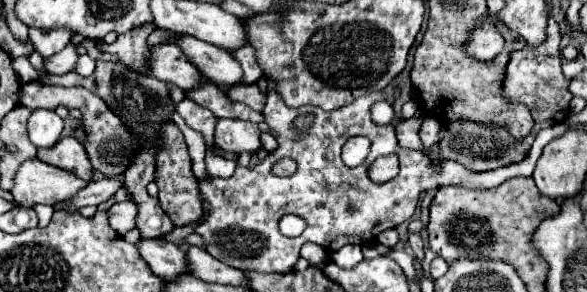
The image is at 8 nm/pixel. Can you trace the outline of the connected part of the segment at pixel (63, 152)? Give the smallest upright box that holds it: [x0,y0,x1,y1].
[38,138,92,182]

